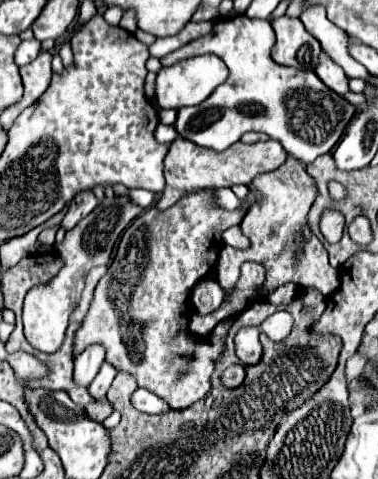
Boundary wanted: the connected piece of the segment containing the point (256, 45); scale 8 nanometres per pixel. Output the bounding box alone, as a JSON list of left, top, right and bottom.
[162,16,356,164]

